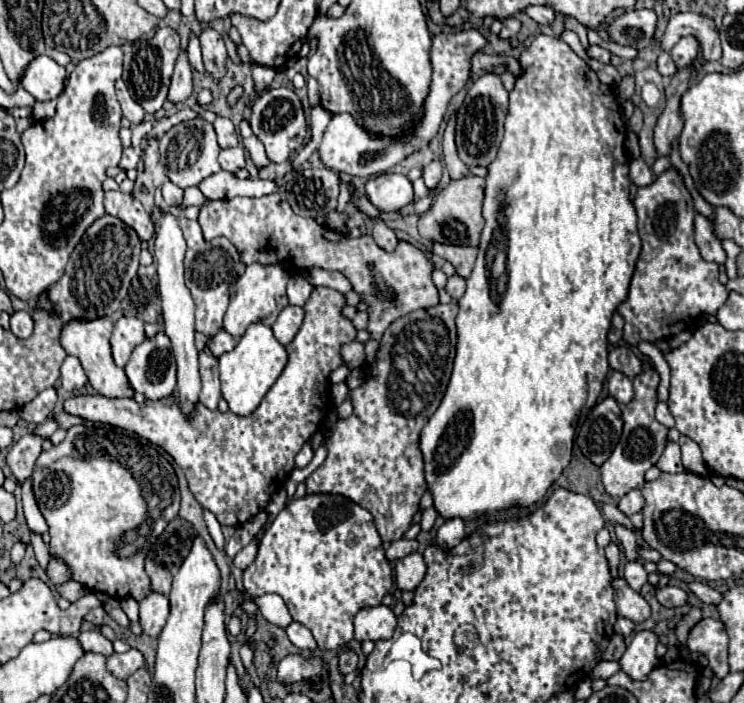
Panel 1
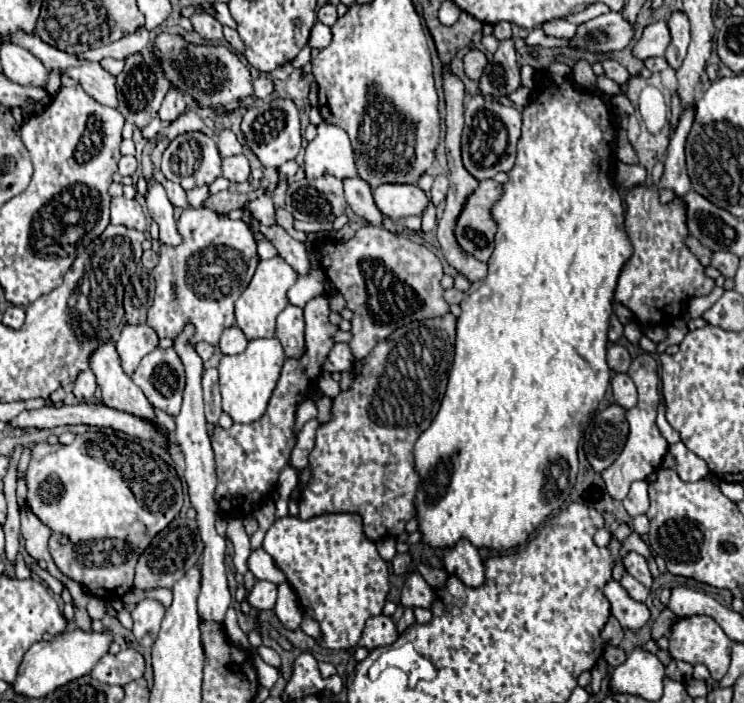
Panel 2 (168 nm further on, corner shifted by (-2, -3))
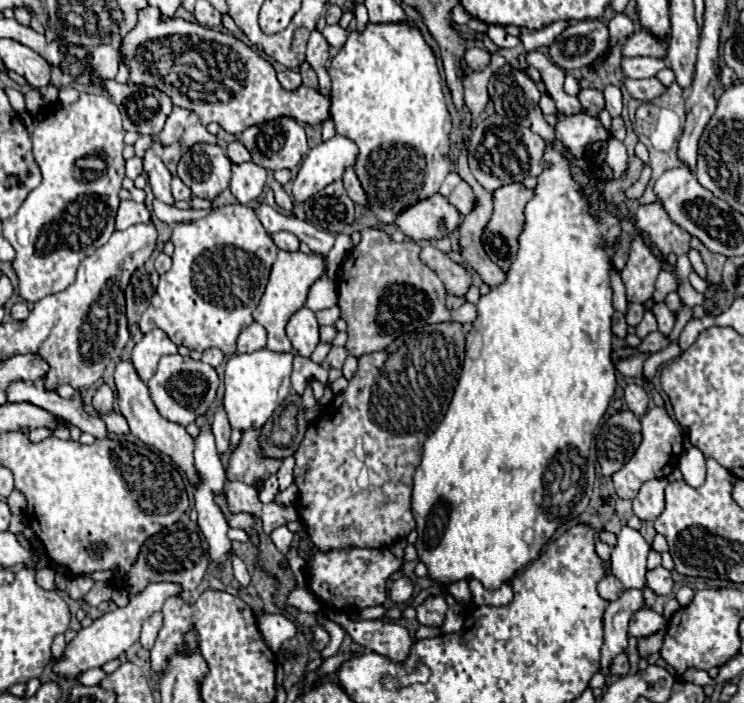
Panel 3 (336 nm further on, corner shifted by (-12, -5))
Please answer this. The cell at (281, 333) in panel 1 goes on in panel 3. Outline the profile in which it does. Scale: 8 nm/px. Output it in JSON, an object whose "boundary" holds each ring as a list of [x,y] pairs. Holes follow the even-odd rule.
{"boundary":[[[302,307],[292,315],[292,319],[286,325],[286,335],[292,341],[292,347],[296,353],[310,357],[314,347],[318,345],[318,323],[314,313],[308,307]]]}

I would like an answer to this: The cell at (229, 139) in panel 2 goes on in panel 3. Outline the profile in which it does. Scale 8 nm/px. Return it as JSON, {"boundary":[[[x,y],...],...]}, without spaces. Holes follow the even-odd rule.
{"boundary":[[[240,141],[230,143],[228,149],[226,149],[226,155],[228,155],[228,159],[232,163],[246,163],[246,161],[250,161],[250,153],[248,153],[248,149]]]}

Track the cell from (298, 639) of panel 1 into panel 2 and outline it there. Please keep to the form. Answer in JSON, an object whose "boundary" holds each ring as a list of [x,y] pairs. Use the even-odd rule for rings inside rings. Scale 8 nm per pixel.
{"boundary":[[[288,583],[278,585],[278,601],[276,601],[274,613],[286,629],[290,629],[290,631],[300,629],[300,625],[302,625],[302,607],[298,605],[296,593],[290,589]]]}

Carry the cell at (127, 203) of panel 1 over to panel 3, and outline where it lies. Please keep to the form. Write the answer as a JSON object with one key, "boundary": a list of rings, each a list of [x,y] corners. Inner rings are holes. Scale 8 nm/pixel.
{"boundary":[[[122,201],[116,213],[116,229],[128,229],[130,225],[136,223],[146,223],[150,221],[150,211],[146,209],[144,203],[136,201]]]}

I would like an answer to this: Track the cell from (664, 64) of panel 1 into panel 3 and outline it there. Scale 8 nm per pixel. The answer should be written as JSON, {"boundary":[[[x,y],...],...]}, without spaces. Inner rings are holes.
{"boundary":[[[622,57],[620,67],[624,77],[646,79],[646,77],[654,77],[666,65],[662,59],[656,57]]]}

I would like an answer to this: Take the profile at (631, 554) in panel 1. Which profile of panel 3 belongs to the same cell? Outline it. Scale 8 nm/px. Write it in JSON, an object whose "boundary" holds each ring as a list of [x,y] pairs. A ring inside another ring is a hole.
{"boundary":[[[658,567],[658,569],[652,569],[646,573],[646,585],[650,589],[654,589],[656,595],[670,595],[674,581],[672,581],[672,575],[668,569]]]}

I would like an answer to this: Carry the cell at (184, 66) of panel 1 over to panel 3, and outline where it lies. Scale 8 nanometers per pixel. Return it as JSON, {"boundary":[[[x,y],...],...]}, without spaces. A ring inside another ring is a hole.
{"boundary":[[[174,107],[172,109],[172,113],[170,113],[170,117],[166,119],[166,125],[164,125],[164,129],[162,129],[162,133],[160,133],[160,143],[166,147],[166,145],[172,145],[172,143],[176,143],[180,137],[182,137],[182,133],[184,133],[184,129],[186,129],[186,123],[188,123],[188,111],[186,109],[182,109],[182,107]]]}

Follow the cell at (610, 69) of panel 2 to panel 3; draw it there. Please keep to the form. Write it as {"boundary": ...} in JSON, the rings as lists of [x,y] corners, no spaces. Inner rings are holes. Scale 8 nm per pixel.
{"boundary":[[[648,77],[648,79],[626,79],[624,85],[626,85],[628,93],[634,99],[640,99],[640,101],[652,101],[652,99],[660,97],[666,91],[666,87],[656,77]]]}

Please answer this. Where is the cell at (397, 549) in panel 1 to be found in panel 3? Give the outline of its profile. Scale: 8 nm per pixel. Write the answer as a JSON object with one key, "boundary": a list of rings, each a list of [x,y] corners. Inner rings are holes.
{"boundary":[[[400,577],[398,581],[392,583],[388,595],[390,595],[390,599],[392,599],[394,603],[408,603],[408,601],[412,599],[412,595],[414,595],[414,587],[412,587],[410,579]]]}

